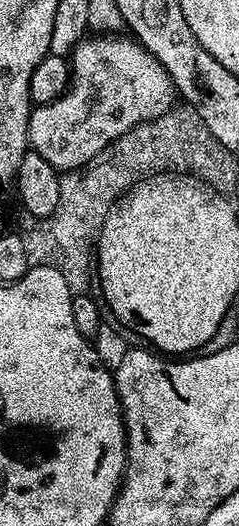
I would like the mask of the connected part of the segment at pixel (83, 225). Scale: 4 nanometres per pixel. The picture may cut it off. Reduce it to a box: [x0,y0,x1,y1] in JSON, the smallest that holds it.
[26,113,214,296]

